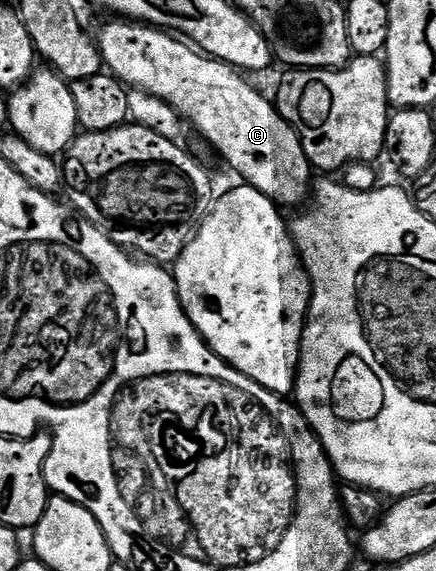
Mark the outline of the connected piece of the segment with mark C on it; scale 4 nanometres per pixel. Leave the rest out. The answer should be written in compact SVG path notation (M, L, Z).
M110 19L106 26L102 29L102 34L97 34L96 40L98 43L98 50L102 53L102 60L105 68L109 70L113 76L117 77L123 85L127 87L133 87L135 89L143 89L148 91L152 95L156 95L160 99L164 99L164 103L168 103L175 111L178 112L178 116L189 120L192 124L198 128L198 133L239 173L241 180L247 185L251 185L256 191L260 191L264 195L268 195L268 199L272 199L274 204L279 207L285 207L285 205L298 205L302 200L309 198L312 193L312 180L310 181L310 173L312 174L312 166L309 159L306 157L306 152L302 146L302 141L298 137L298 133L290 126L286 120L281 117L277 111L275 102L270 101L261 93L258 89L253 89L248 82L247 78L243 76L239 70L235 69L233 65L225 65L222 61L217 61L214 57L208 57L205 53L199 51L195 46L187 43L183 38L164 29L155 29L152 25L143 25L141 21L131 21L129 19Z

